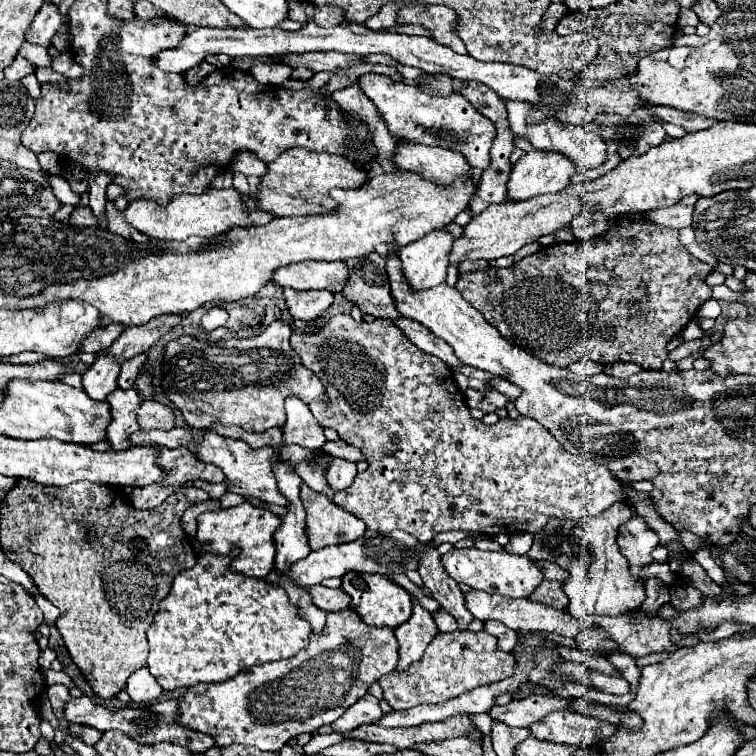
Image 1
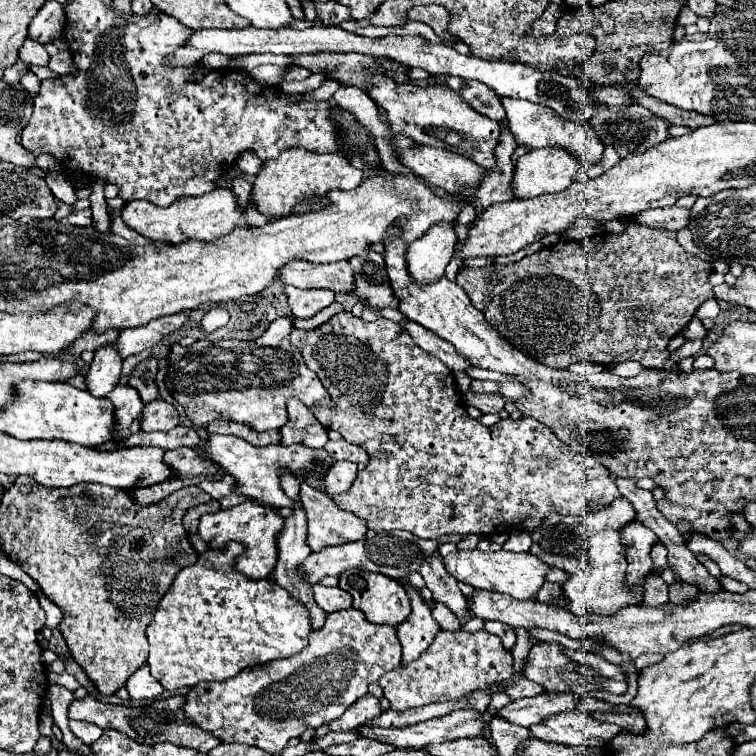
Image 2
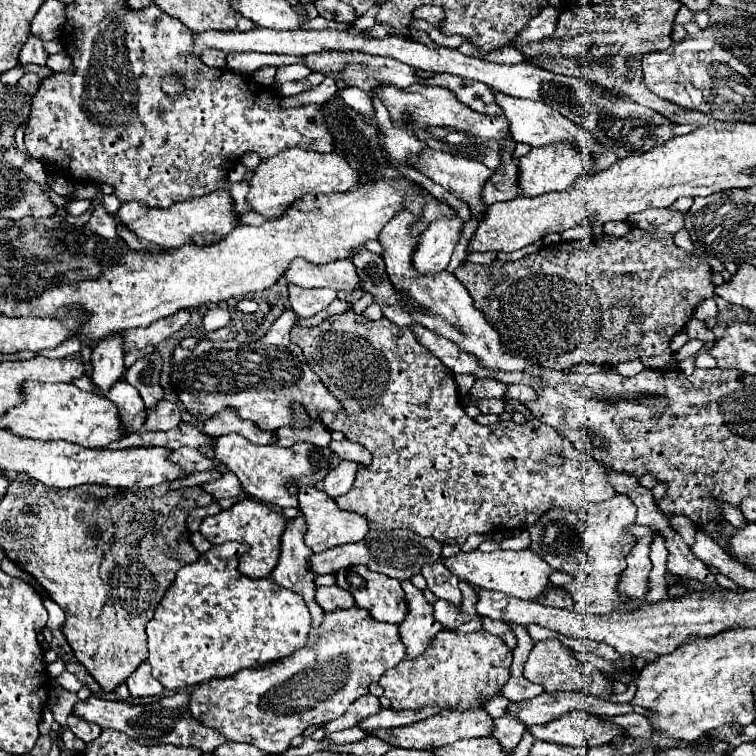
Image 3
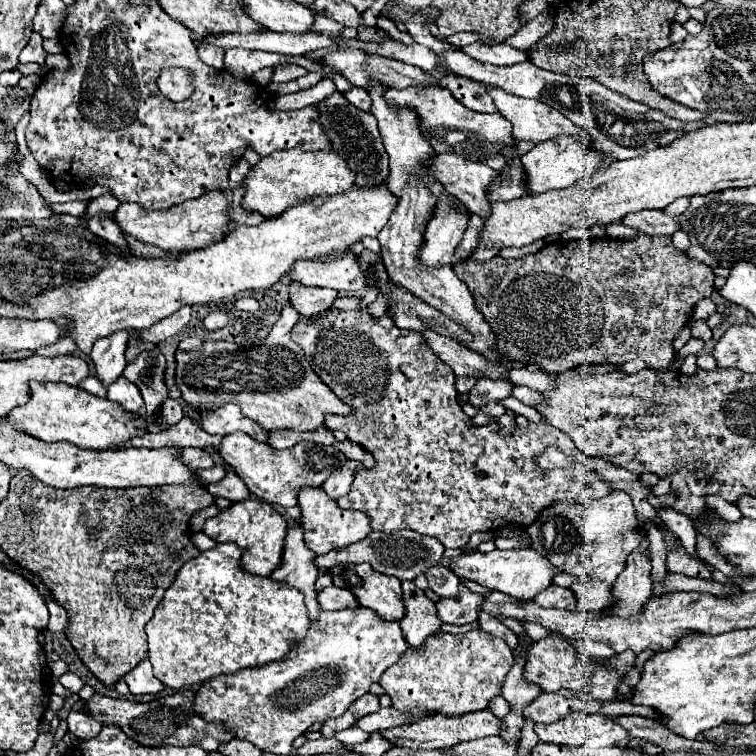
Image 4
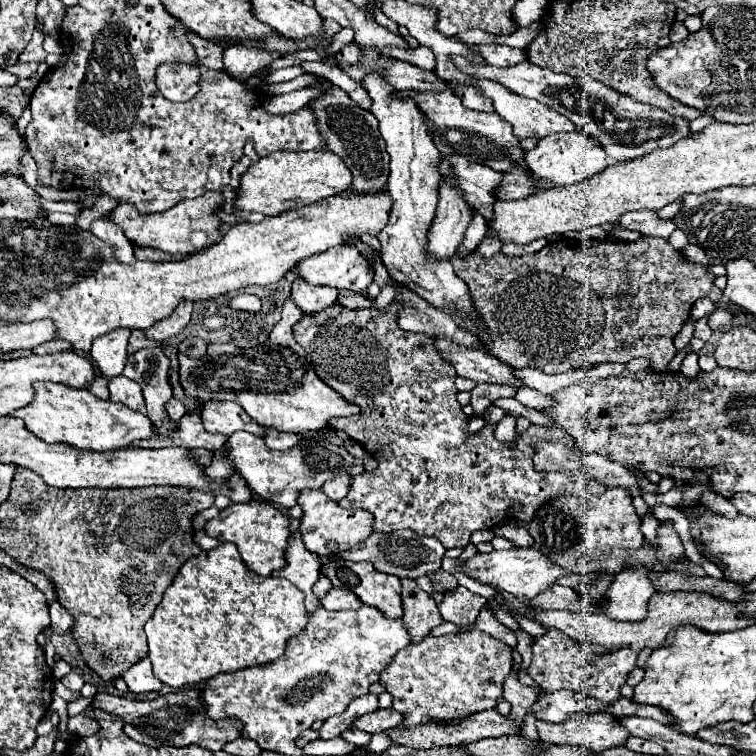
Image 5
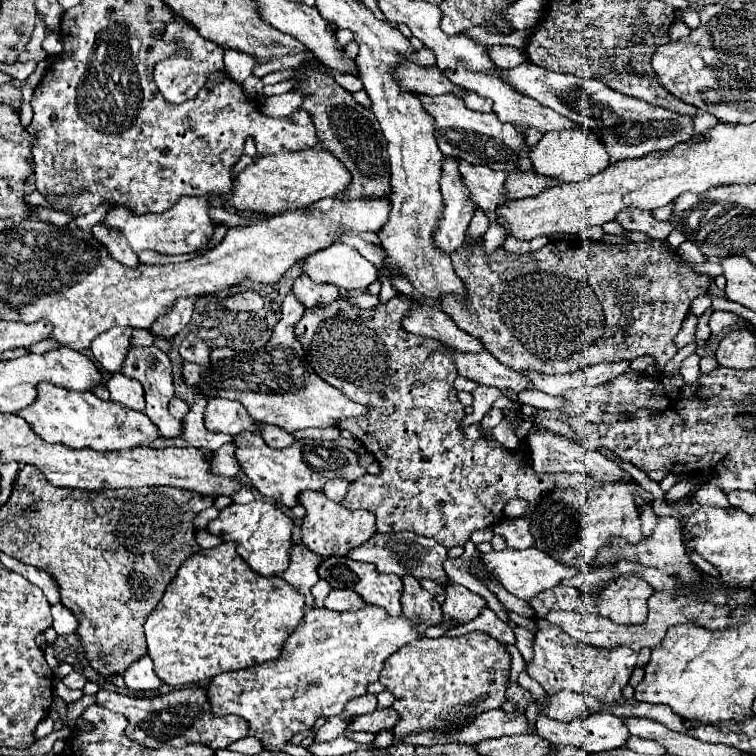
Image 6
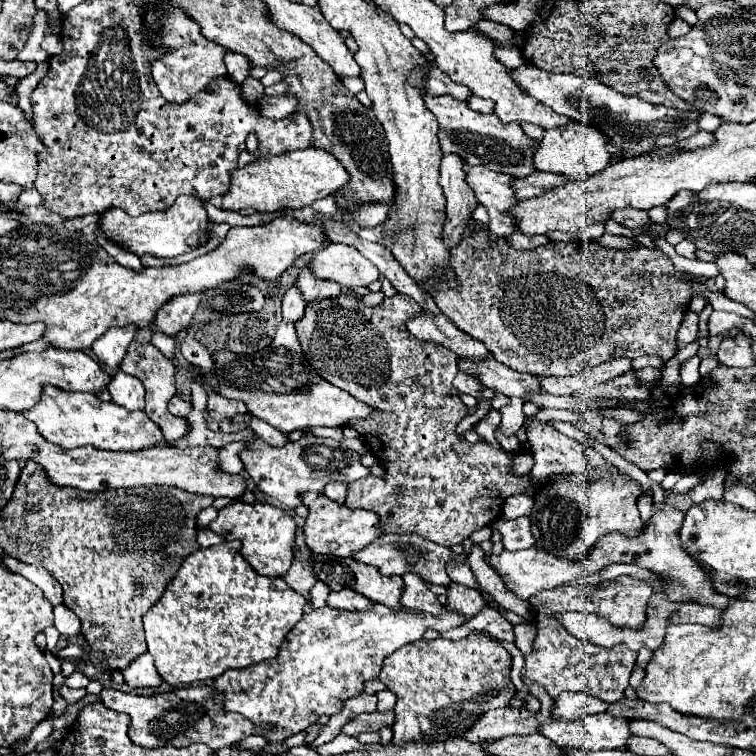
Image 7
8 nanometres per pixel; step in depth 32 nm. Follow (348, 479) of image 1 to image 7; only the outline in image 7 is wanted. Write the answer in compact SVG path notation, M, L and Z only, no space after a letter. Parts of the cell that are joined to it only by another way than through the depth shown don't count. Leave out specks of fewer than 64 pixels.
M330 482L326 488L324 488L324 494L336 502L344 502L346 498L346 484L342 482Z

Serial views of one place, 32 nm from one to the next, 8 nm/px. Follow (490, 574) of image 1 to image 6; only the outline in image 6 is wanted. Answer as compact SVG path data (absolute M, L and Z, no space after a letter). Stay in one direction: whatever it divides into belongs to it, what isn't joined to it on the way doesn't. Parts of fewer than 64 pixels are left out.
M526 548L526 550L502 550L502 552L490 552L490 554L482 554L482 564L486 570L490 570L498 582L512 592L514 596L518 596L520 600L530 600L532 596L536 596L542 590L554 588L558 586L562 580L566 578L574 578L576 574L580 574L578 568L566 568L564 564L560 564L558 560L548 558L544 552L540 552L538 548Z

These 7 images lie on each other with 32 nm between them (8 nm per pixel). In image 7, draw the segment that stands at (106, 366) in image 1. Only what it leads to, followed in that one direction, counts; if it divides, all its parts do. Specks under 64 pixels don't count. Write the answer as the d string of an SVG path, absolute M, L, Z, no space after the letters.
M124 326L124 328L114 328L110 332L106 332L104 336L100 336L94 344L92 344L92 350L94 354L98 356L100 362L104 362L106 366L110 368L116 368L124 354L126 354L126 348L128 344L136 338L136 332L140 328L136 326Z

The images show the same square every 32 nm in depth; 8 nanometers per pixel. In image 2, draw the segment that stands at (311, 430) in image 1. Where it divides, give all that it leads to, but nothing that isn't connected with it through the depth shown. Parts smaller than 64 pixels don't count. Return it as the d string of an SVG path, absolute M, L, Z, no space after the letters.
M290 398L287 404L288 426L280 430L280 444L308 444L312 448L324 448L328 442L326 428L310 414L310 410L300 404L297 398Z

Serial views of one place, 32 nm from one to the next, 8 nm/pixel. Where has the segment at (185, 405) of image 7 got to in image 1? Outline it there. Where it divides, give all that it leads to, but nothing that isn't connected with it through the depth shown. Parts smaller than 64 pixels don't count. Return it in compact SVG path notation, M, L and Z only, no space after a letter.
M144 400L138 410L138 424L142 430L172 430L176 426L174 408L156 400Z

